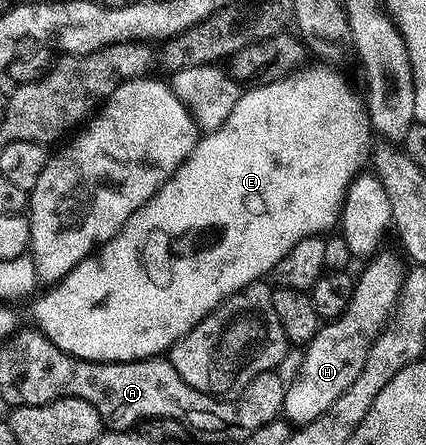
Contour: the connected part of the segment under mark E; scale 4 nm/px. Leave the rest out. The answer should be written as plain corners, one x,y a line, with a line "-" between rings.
303,68
303,69
301,69
301,70
299,70
299,71
298,71
298,72
297,72
297,73
296,73
296,74
289,74
289,75
288,75
288,76
287,76
287,77
286,77
286,78
284,78
284,79
283,79
283,80
279,80
279,81
278,81
278,82
272,82
272,83
271,83
271,84
263,84
263,85
262,85
262,86
254,86
254,87
252,87
252,88
249,88
249,89
246,89
246,90
245,90
245,91
244,91
244,93
242,93
242,96
241,96
241,99
240,99
240,100
238,100
238,101
237,101
237,103
236,103
236,104
235,104
235,108
233,108
233,109
232,109
232,110
231,110
231,116
227,116
227,120
226,120
226,121
225,121
225,123
223,123
223,124
222,124
222,126
220,126
220,128
219,128
219,129
217,129
217,130
211,130
211,131
208,131
208,133
206,133
206,134
205,134
205,135
204,135
204,137
202,137
202,138
201,138
201,139
200,139
200,141
198,141
198,143
197,143
197,147
195,147
195,148
194,148
194,150
192,150
192,151
191,151
191,153
189,153
189,158
188,158
188,160
187,160
187,161
185,161
185,163
184,163
184,164
183,164
183,165
181,165
181,167
180,167
180,168
178,168
178,170
177,170
177,171
176,171
176,172
175,172
175,173
173,173
173,176
172,176
172,178
169,178
169,179
167,179
167,180
166,180
166,182
164,182
164,183
163,183
163,185
161,185
161,186
160,186
160,188
158,188
158,190
157,190
157,191
156,191
156,192
155,192
155,196
151,196
151,200
147,200
147,204
143,204
143,208
139,208
139,209
138,209
138,210
136,210
136,211
135,211
135,212
134,212
134,214
132,214
132,215
131,215
131,216
130,216
130,217
129,217
129,219
128,219
128,220
127,220
127,224
123,224
123,228
119,228
119,232
118,232
118,233
117,233
117,234
116,234
116,235
115,235
115,236
111,236
111,240
107,240
107,241
106,241
106,242
105,242
105,243
104,243
104,244
103,244
103,245
101,245
101,248
100,248
100,250
98,250
98,251
96,251
96,252
94,252
94,253
92,253
92,254
90,254
90,255
89,255
89,257
88,257
88,258
85,258
85,259
83,259
83,261
82,261
82,262
80,262
80,263
79,263
79,264
75,264
75,268
71,268
71,272
67,272
67,276
63,276
63,277
62,277
62,278
61,278
61,280
60,280
60,282
58,282
58,283
56,283
56,284
53,284
53,285
50,285
50,286
49,286
49,287
48,287
48,289
46,289
46,290
49,290
49,291
47,291
47,292
46,292
46,294
41,294
41,295
39,295
39,296
38,296
38,298
37,298
37,303
35,303
35,304
34,304
34,306
33,306
33,318
34,318
34,320
35,320
35,321
37,321
37,326
38,326
38,328
37,328
37,330
38,330
38,331
40,331
40,333
41,333
41,334
42,334
42,335
44,335
44,336
45,336
45,337
46,337
46,338
48,338
48,339
49,339
49,341
51,341
51,342
53,342
53,343
54,343
54,345
56,345
56,346
57,346
57,347
59,347
59,348
60,348
60,350
62,350
62,351
63,351
63,352
64,352
64,354
69,354
69,355
70,355
70,356
71,356
71,357
72,357
72,358
82,358
82,360
84,360
84,362
134,362
134,361
135,361
135,360
139,360
139,359
140,359
140,358
156,358
156,357
158,357
158,356
161,356
161,355
164,355
164,354
165,354
165,353
166,353
166,351
168,351
168,349
169,349
169,347
171,347
171,346
174,346
174,345
175,345
175,344
176,344
176,343
177,343
177,342
178,342
178,340
180,340
180,338
182,338
182,336
184,336
184,335
185,335
185,334
186,334
186,333
187,333
187,332
191,332
191,328
195,328
195,324
196,324
196,323
197,323
197,322
202,322
202,321
203,321
203,320
204,320
204,318
206,318
206,316
208,316
208,315
209,315
209,314
210,314
210,312
212,312
212,310
213,310
213,309
215,309
215,308
216,308
216,307
217,307
217,306
220,306
220,305
221,305
221,303
223,303
223,302
226,302
226,301
227,301
227,300
228,300
228,299
229,299
229,297
231,297
231,296
232,296
232,295
233,295
233,294
234,294
234,293
235,293
235,292
239,292
239,291
240,291
240,290
241,290
241,289
243,289
243,288
244,288
244,287
245,287
245,286
250,286
250,285
251,285
251,284
252,284
252,283
253,283
253,282
260,282
260,281
262,281
262,279
264,279
264,278
265,278
265,277
266,277
266,276
269,276
269,275
272,275
272,273
273,273
273,269
274,269
274,268
275,268
275,264
279,264
279,260
283,260
283,256
287,256
287,252
291,252
291,248
292,248
292,247
293,247
293,246
294,246
294,245
295,245
295,244
299,244
299,240
303,240
303,239
304,239
304,238
311,238
311,237
314,237
314,236
321,236
321,235
324,235
324,234
325,234
325,233
326,233
326,232
329,232
329,231
324,231
324,230
329,230
329,229
331,229
331,228
332,228
332,226
333,226
333,229
334,229
334,227
336,227
336,226
337,226
337,225
338,225
338,222
339,222
339,219
340,219
340,217
341,217
341,205
342,205
342,204
343,204
343,203
344,203
344,202
345,202
345,190
346,190
346,188
347,188
347,187
349,187
349,184
350,184
350,182
352,182
352,181
353,181
353,179
354,179
354,177
355,177
355,176
356,176
356,175
358,175
358,174
360,174
360,173
362,173
362,170
363,170
363,167
364,167
364,166
361,166
361,165
363,165
363,164
364,164
364,162
365,162
365,165
366,165
366,162
367,162
367,159
368,159
368,158
369,158
369,157
370,157
370,154
371,154
371,141
370,141
370,142
369,142
369,134
370,134
370,135
371,135
371,127
370,127
370,124
369,124
369,119
368,119
368,117
367,117
367,114
366,114
366,111
365,111
365,110
364,110
364,109
363,109
363,104
362,104
362,101
361,101
361,100
360,100
360,99
359,99
359,98
358,98
358,95
357,95
357,98
356,98
356,96
355,96
355,95
353,95
353,94
349,94
349,86
348,86
348,84
347,84
347,83
345,83
345,82
344,82
344,80
343,80
343,79
341,79
341,78
340,78
340,76
339,76
339,75
337,75
337,74
336,74
336,72
335,72
335,71
333,71
333,70
336,70
336,69
333,69
333,68
323,68
323,69
327,69
327,70
309,70
309,69
310,69
310,68

